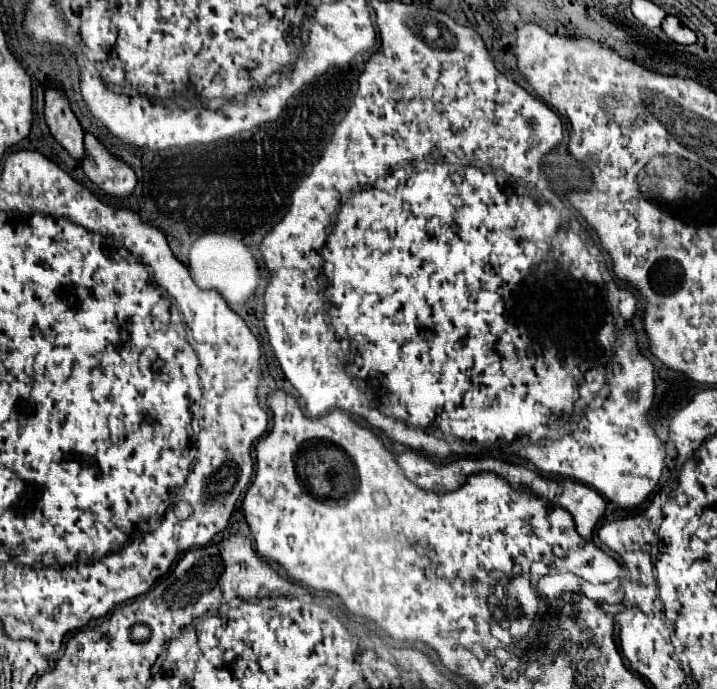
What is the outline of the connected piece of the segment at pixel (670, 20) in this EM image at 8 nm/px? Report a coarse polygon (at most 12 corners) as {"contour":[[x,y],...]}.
{"contour":[[666,15],[662,29],[672,41],[692,45],[696,33],[676,15]]}

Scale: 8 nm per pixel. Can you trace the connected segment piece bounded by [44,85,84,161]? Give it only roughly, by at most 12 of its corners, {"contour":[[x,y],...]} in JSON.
{"contour":[[46,87],[46,123],[74,157],[84,155],[84,131],[68,97]]}

